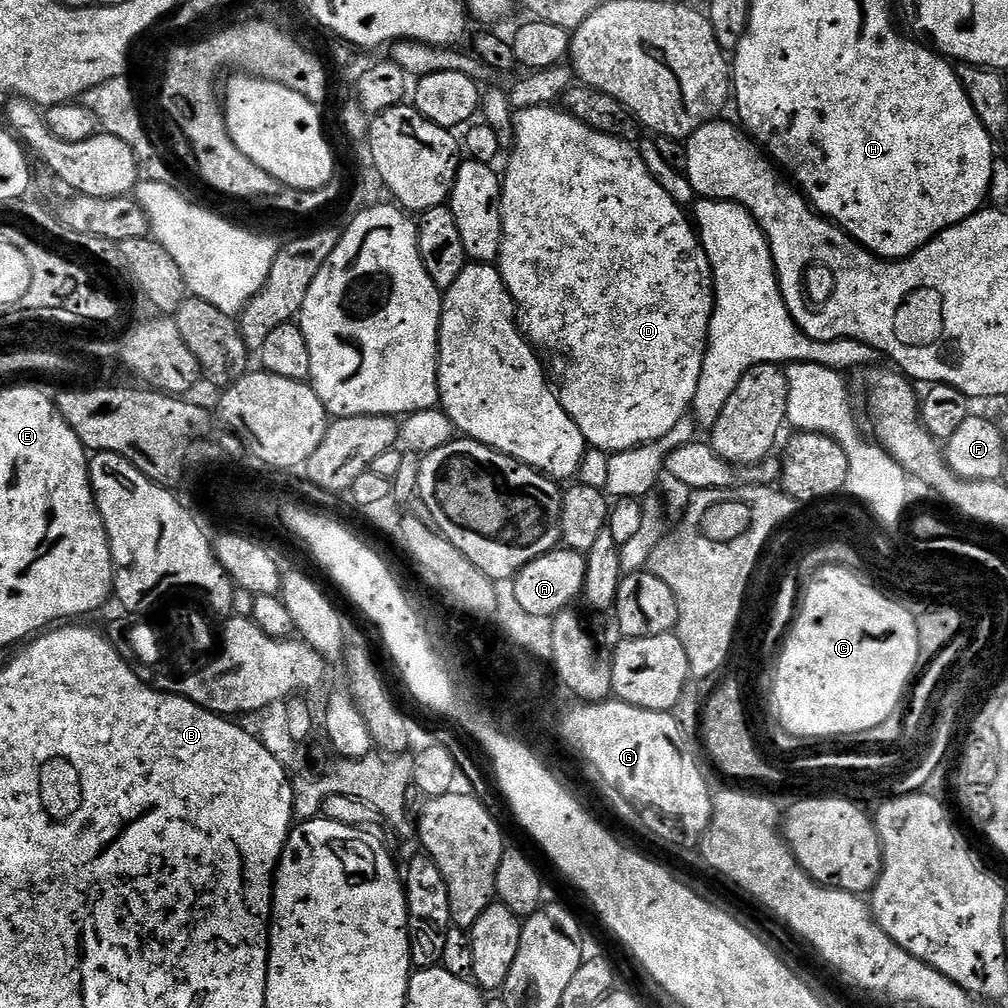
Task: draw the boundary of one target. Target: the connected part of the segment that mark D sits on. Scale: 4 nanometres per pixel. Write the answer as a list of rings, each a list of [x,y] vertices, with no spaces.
[[[543,104],[537,108],[522,108],[515,113],[510,133],[516,141],[512,144],[512,157],[508,169],[503,169],[500,186],[500,213],[504,237],[500,243],[498,267],[508,287],[508,293],[518,309],[518,324],[525,337],[537,349],[553,348],[566,359],[572,360],[564,385],[558,388],[560,404],[570,414],[572,421],[582,430],[585,445],[601,448],[604,454],[625,452],[654,442],[678,422],[689,415],[694,394],[698,390],[698,378],[702,378],[702,362],[708,349],[708,327],[712,321],[714,285],[712,267],[700,244],[693,221],[685,209],[646,170],[639,147],[632,140],[622,140],[605,132],[594,130],[577,116],[566,115],[563,107]]]

